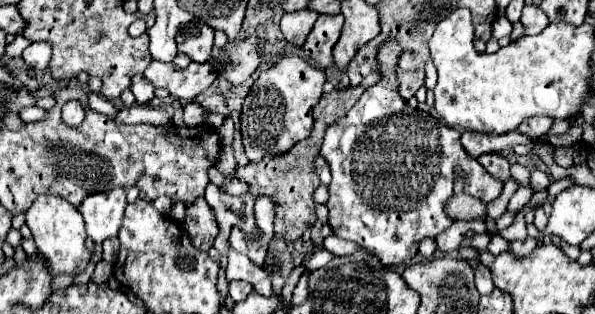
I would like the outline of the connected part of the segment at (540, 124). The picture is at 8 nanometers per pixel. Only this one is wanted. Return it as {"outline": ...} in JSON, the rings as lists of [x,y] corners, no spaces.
{"outline":[[[534,116],[534,118],[526,118],[518,126],[518,132],[526,134],[530,138],[540,138],[540,136],[548,134],[550,126],[552,126],[552,118],[548,118],[548,116]]]}

